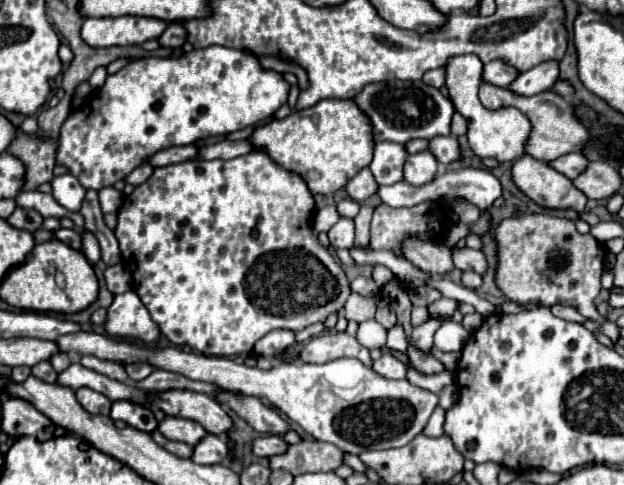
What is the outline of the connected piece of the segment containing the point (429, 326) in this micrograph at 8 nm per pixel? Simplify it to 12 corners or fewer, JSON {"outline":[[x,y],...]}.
{"outline":[[429,315],[413,329],[413,345],[433,347],[433,335],[447,319]]}

